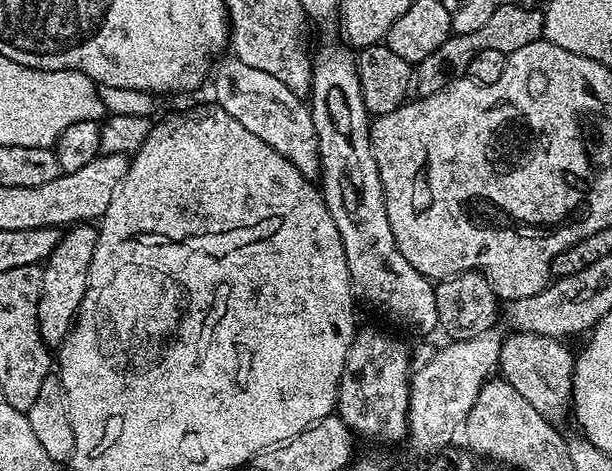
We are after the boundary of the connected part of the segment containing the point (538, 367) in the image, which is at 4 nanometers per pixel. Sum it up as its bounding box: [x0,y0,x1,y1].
[498,332,575,425]

